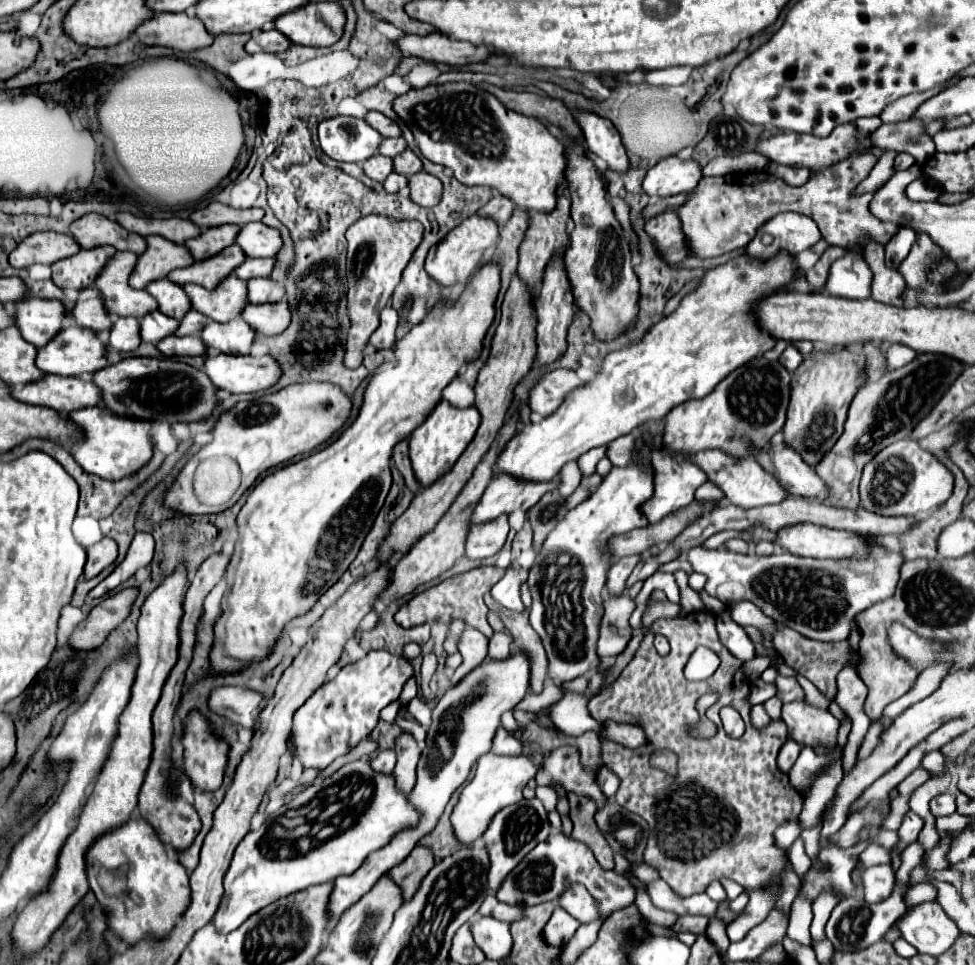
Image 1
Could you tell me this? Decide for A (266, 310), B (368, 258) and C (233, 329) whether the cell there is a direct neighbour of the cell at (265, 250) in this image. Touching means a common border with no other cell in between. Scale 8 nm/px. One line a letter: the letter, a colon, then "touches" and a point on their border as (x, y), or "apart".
A: apart
B: apart
C: apart

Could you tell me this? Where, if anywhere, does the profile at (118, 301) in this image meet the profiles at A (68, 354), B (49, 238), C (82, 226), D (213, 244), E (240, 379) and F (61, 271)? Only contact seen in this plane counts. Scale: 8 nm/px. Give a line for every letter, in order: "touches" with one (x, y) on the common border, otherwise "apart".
A: apart
B: apart
C: touches (130, 251)
D: apart
E: apart
F: touches (104, 266)

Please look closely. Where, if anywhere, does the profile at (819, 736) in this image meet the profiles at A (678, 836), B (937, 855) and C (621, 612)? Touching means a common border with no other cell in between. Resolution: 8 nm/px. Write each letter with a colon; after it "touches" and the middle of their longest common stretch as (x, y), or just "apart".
A: touches (785, 726)
B: apart
C: apart

